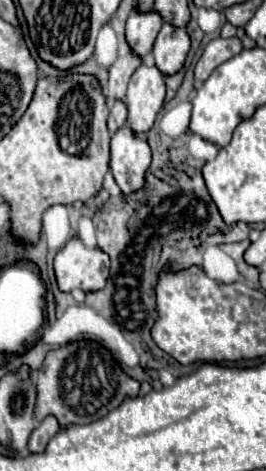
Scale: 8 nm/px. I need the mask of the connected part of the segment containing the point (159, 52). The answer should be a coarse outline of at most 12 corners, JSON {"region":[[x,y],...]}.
{"region":[[165,21],[153,43],[165,75],[185,63],[191,39],[185,27]]}

